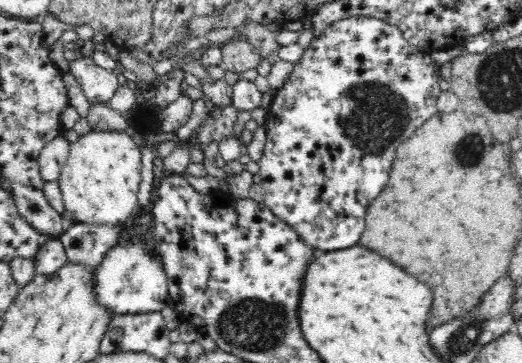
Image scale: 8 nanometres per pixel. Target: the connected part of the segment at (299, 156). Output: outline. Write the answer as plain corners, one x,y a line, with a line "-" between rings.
351,16
338,20
321,33
317,33
303,51
301,58
292,64
293,72
289,74
283,86
275,90
269,109
266,111
264,120
266,143
262,157
258,161
260,184
263,189
262,202
274,212
275,216
289,223
303,237
304,242
317,251
338,251
358,244
365,228
365,210
387,184
397,146
437,112
437,96
441,88
432,64
431,57
424,50
409,44
395,25
375,17

